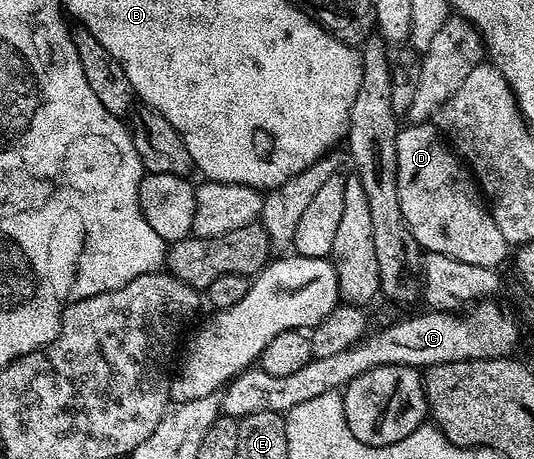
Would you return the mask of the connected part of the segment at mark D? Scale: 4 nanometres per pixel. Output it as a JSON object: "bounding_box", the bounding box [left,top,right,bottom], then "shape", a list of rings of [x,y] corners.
{"bounding_box":[396,121,510,268],"shape":[[[431,121],[404,124],[397,129],[396,147],[398,148],[398,201],[402,203],[402,216],[406,216],[406,224],[410,224],[410,232],[414,232],[414,240],[418,240],[421,251],[442,256],[454,256],[454,260],[462,260],[465,264],[482,264],[493,268],[503,267],[504,257],[510,254],[510,243],[502,236],[498,224],[494,224],[494,216],[478,185],[477,179],[470,173],[469,167],[458,157],[457,151],[442,137]]]}

